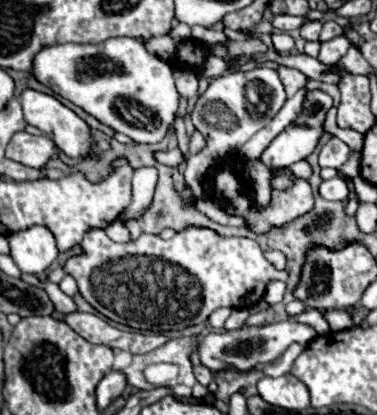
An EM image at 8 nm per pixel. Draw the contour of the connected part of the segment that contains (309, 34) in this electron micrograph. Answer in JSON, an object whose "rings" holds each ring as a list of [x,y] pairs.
{"rings":[[[313,20],[313,22],[305,22],[301,26],[301,36],[305,40],[317,40],[319,38],[319,32],[321,32],[321,22]]]}

